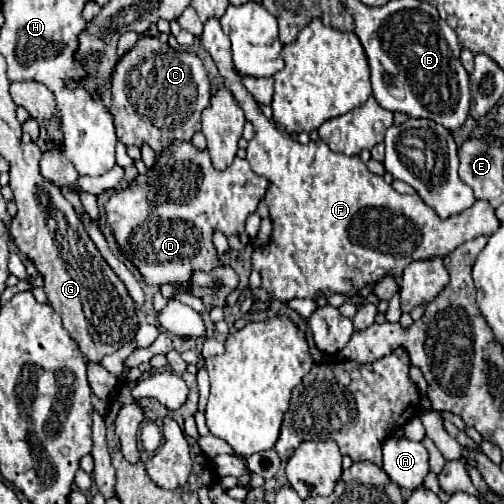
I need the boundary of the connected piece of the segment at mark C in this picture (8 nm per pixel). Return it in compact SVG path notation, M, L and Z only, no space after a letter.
M139 37L137 45L121 57L115 67L111 83L111 113L115 117L115 129L121 143L129 145L149 145L155 153L165 151L173 141L191 141L195 131L201 131L201 111L209 107L211 83L201 59L195 53L175 51L157 37Z

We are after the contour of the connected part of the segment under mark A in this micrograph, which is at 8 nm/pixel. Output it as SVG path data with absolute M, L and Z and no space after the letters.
M387 439L383 443L383 471L399 487L417 489L429 473L427 449L417 441Z

